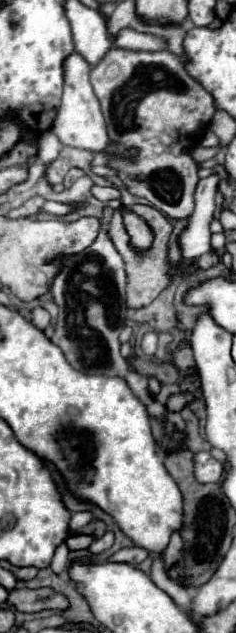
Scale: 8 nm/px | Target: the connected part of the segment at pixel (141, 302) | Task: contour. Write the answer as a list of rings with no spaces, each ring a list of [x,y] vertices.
[[[134,205],[130,211],[136,213],[138,217],[142,217],[148,223],[148,227],[152,229],[152,233],[154,233],[152,247],[148,251],[136,251],[130,245],[130,235],[126,231],[124,223],[122,223],[122,211],[120,209],[114,209],[114,213],[112,213],[108,237],[114,243],[116,251],[124,259],[124,267],[126,267],[126,305],[130,309],[140,309],[140,307],[150,305],[160,295],[160,291],[164,287],[168,287],[168,283],[170,283],[170,279],[168,279],[168,261],[166,261],[166,243],[168,243],[168,237],[170,237],[170,231],[172,231],[172,223],[160,211],[154,211],[154,207]]]

